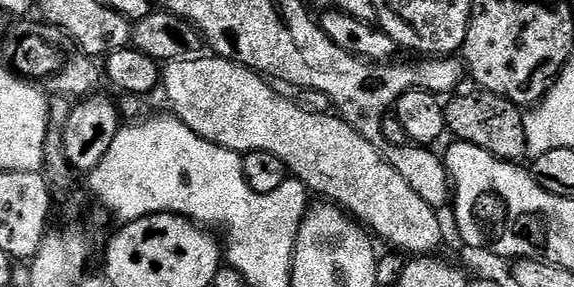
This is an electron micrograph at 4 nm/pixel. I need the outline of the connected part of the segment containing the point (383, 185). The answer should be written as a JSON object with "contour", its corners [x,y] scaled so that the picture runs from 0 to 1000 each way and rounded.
{"contour":[[[324,202],[319,209],[293,220],[280,251],[280,307],[291,317],[291,348],[298,359],[296,387],[315,425],[322,425],[322,439],[329,439],[329,453],[341,460],[350,481],[357,481],[364,495],[371,495],[378,509],[392,509],[392,523],[406,523],[415,537],[429,537],[434,530],[460,530],[462,537],[477,537],[481,551],[490,551],[490,564],[497,564],[502,603],[519,638],[535,652],[537,672],[564,683],[570,697],[578,697],[584,711],[592,711],[601,735],[611,753],[643,787],[657,819],[685,850],[693,875],[718,885],[723,892],[746,889],[756,882],[765,850],[772,836],[772,794],[763,760],[767,753],[760,728],[747,718],[747,704],[740,704],[732,683],[713,652],[713,634],[706,634],[706,620],[699,620],[699,606],[692,606],[692,592],[685,592],[685,578],[678,578],[678,564],[671,564],[671,551],[659,530],[648,502],[636,495],[636,481],[629,481],[629,467],[622,467],[622,453],[615,453],[615,439],[608,439],[589,401],[575,397],[568,404],[563,390],[540,390],[535,376],[526,376],[521,362],[512,362],[507,348],[498,348],[479,303],[474,300],[453,254],[441,247],[437,237],[427,233],[425,223],[409,223],[402,209],[385,209],[380,202]]]}

